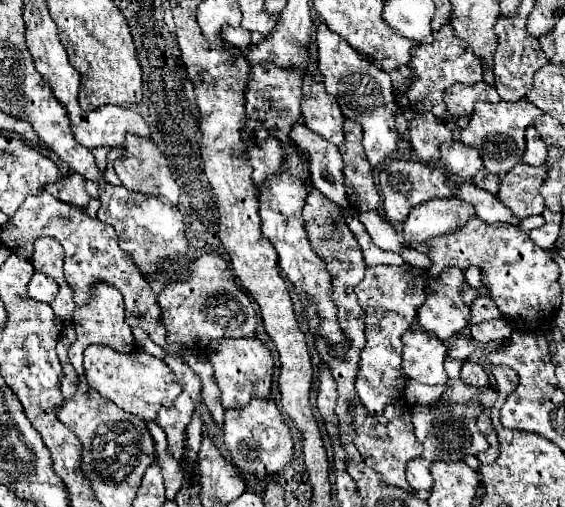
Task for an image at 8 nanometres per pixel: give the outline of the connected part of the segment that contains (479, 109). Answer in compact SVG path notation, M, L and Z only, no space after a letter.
M478 101L474 105L474 113L472 113L470 123L460 131L460 141L464 145L470 145L470 147L478 149L478 153L484 161L484 167L490 173L502 177L516 163L522 163L522 155L524 155L524 149L526 149L524 133L536 117L540 117L540 109L534 107L528 101L516 101L516 103Z

